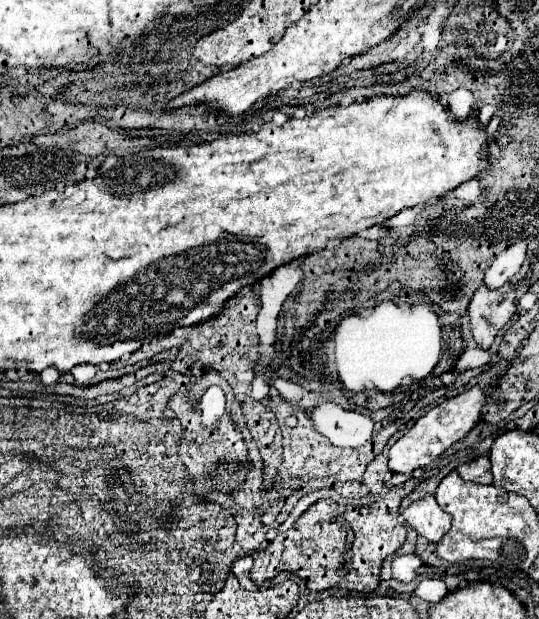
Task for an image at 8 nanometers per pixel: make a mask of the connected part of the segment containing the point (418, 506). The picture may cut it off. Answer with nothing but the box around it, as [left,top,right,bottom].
[403,494,451,542]

